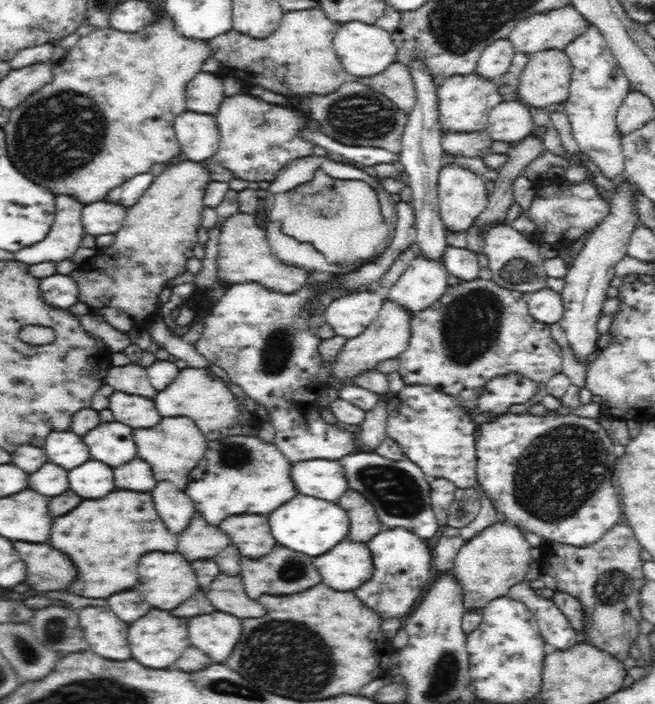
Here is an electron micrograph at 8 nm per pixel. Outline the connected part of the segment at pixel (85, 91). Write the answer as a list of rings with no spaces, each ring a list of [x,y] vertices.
[[[163,13],[159,14],[152,23],[138,32],[127,33],[108,27],[94,29],[87,36],[79,37],[78,44],[68,51],[66,58],[59,63],[53,64],[53,79],[39,91],[27,96],[16,108],[13,108],[9,114],[9,121],[2,126],[7,154],[10,155],[11,163],[28,180],[32,180],[40,187],[46,187],[47,191],[51,192],[51,195],[70,196],[82,206],[104,201],[108,195],[124,185],[130,178],[138,174],[150,173],[154,165],[166,163],[181,153],[181,145],[178,142],[177,133],[173,129],[173,124],[177,116],[187,110],[185,93],[187,84],[199,72],[202,72],[201,66],[210,56],[209,42],[182,38],[182,35],[178,34],[173,24],[169,22],[169,18],[165,18]]]

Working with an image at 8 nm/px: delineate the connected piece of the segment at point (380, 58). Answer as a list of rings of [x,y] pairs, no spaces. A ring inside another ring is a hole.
[[[360,21],[344,23],[334,36],[333,47],[348,75],[355,78],[369,78],[369,76],[380,75],[389,64],[397,60],[396,45],[388,32],[376,24],[366,24]]]

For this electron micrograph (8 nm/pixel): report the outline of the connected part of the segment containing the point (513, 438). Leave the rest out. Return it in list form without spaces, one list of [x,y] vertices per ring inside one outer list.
[[[555,410],[517,415],[506,412],[497,415],[493,422],[478,425],[479,431],[474,434],[477,482],[497,512],[505,514],[506,521],[545,540],[575,547],[598,542],[616,523],[622,522],[621,497],[616,494],[613,481],[616,442],[597,418],[562,415]]]

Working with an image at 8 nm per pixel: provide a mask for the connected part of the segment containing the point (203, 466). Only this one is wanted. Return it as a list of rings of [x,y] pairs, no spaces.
[[[255,435],[229,436],[230,440],[208,441],[206,456],[190,472],[186,494],[194,500],[196,510],[210,524],[220,524],[232,514],[270,514],[299,494],[290,480],[291,462],[275,444]]]

